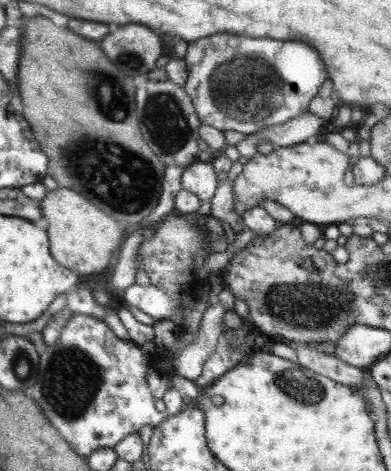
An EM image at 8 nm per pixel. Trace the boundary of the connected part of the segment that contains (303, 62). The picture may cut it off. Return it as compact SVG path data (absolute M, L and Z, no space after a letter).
M214 34L209 37L198 39L197 41L188 42L188 48L186 49L183 61L187 68L187 78L183 91L190 98L190 102L193 105L196 117L200 124L204 124L218 131L237 131L243 134L251 134L259 129L268 127L269 125L281 124L290 119L298 117L301 113L308 112L310 100L316 97L320 87L324 81L328 80L327 71L323 65L323 61L320 60L318 53L314 49L310 49L308 45L304 43L298 43L298 41L274 41L266 38L250 38L242 34Z

